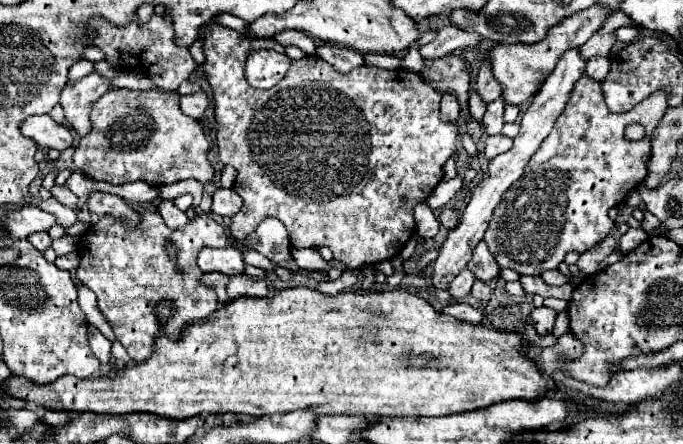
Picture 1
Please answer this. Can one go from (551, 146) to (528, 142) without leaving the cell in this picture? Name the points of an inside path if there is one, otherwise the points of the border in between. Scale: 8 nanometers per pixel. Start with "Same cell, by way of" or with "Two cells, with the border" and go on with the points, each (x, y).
Two cells, with the border (505, 192), (508, 192), (508, 189), (523, 176), (526, 165), (538, 152), (542, 141), (549, 137), (556, 121), (566, 110), (566, 105), (571, 96)

